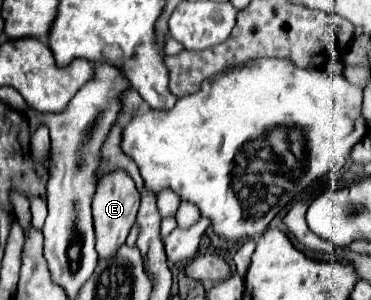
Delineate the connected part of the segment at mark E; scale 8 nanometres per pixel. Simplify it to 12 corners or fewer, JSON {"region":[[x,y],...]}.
{"region":[[123,170],[93,198],[99,258],[125,244],[139,192]]}

